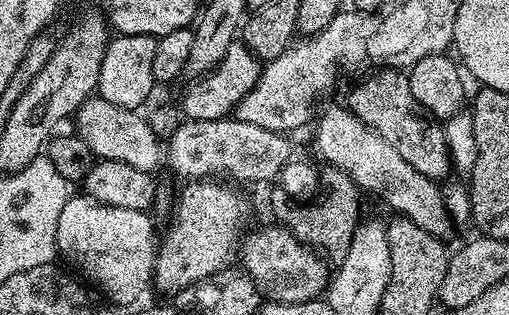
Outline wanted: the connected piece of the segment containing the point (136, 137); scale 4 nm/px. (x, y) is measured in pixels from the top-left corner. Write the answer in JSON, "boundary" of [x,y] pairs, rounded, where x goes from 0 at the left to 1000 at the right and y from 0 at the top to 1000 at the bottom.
{"boundary":[[[181,302],[143,362],[145,384],[145,419],[175,454],[175,479],[183,479],[189,502],[255,517],[259,530],[277,530],[277,543],[293,552],[303,552],[305,533],[320,511],[322,451],[301,419],[287,368],[263,346],[230,340],[230,327],[214,327],[214,314]]]}

